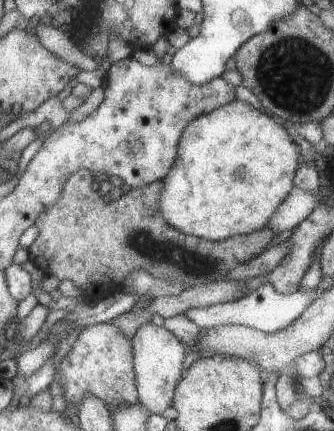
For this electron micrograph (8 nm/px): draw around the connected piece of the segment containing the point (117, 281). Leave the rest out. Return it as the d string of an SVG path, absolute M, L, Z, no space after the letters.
M87 170L74 171L64 182L55 205L39 216L36 221L38 234L30 247L29 259L33 260L46 275L54 275L58 280L69 279L81 291L87 304L94 304L105 298L107 291L119 291L126 275L133 270L145 270L151 277L169 283L180 283L185 288L221 280L229 269L249 261L255 255L269 248L276 231L261 228L247 235L237 234L224 240L211 241L190 236L177 231L162 218L158 210L162 181L155 180L141 189L131 189L115 201L103 203L93 191L93 174Z

